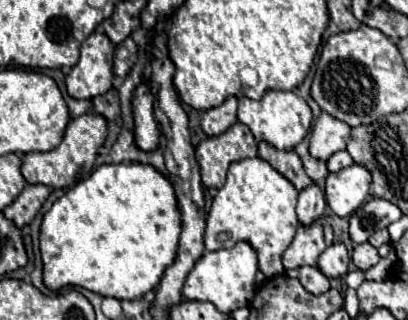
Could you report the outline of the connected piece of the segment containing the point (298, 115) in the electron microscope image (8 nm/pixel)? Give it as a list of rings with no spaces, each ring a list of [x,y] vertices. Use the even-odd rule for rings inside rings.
[[[270,90],[270,92],[264,94],[262,100],[240,98],[238,122],[250,128],[250,132],[256,138],[256,142],[264,140],[264,142],[272,144],[278,150],[290,152],[306,136],[306,132],[310,130],[312,112],[310,112],[308,104],[296,92],[276,92],[276,90]]]

